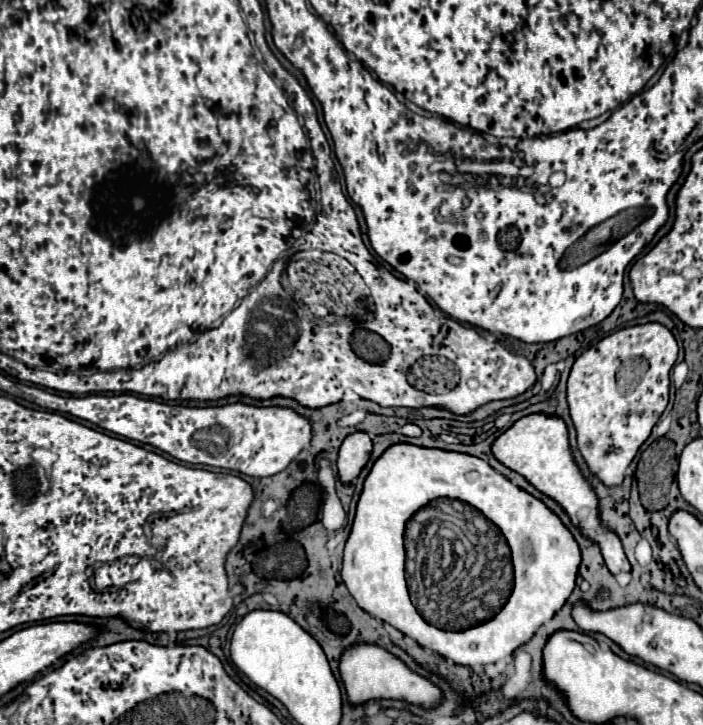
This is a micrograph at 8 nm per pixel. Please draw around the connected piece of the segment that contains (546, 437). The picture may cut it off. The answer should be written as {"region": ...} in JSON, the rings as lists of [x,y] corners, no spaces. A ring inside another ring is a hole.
{"region":[[[533,414],[525,416],[519,422],[515,422],[507,432],[503,432],[491,446],[493,456],[507,466],[509,470],[521,474],[529,484],[533,484],[541,494],[553,498],[571,518],[571,524],[575,528],[581,528],[581,534],[595,542],[603,554],[603,560],[611,574],[629,572],[631,564],[625,556],[621,538],[601,522],[599,518],[599,498],[591,484],[581,474],[579,466],[575,464],[575,458],[571,454],[569,446],[569,434],[567,426],[557,416],[545,416],[545,414]]]}

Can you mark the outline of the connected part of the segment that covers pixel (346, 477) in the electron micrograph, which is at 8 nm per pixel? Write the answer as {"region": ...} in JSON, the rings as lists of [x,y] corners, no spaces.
{"region":[[[355,432],[343,440],[337,458],[339,480],[343,484],[351,484],[359,476],[359,472],[365,468],[371,456],[371,448],[373,448],[371,438],[365,432]]]}

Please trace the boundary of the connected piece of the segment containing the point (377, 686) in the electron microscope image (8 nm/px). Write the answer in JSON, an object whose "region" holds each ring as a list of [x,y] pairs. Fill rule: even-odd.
{"region":[[[359,644],[347,648],[341,656],[339,672],[351,704],[363,704],[371,698],[399,698],[409,704],[419,704],[423,708],[429,708],[429,704],[439,700],[437,686],[433,686],[429,680],[421,678],[419,674],[411,672],[399,658],[395,658],[393,654],[375,644]]]}

